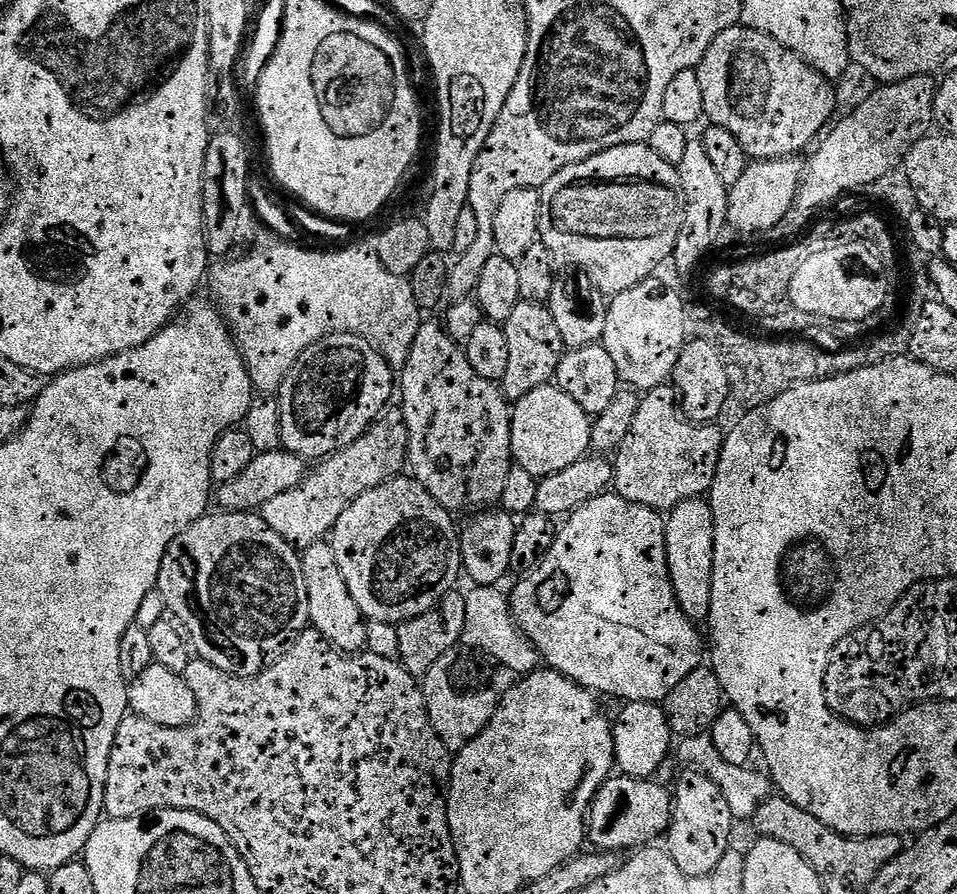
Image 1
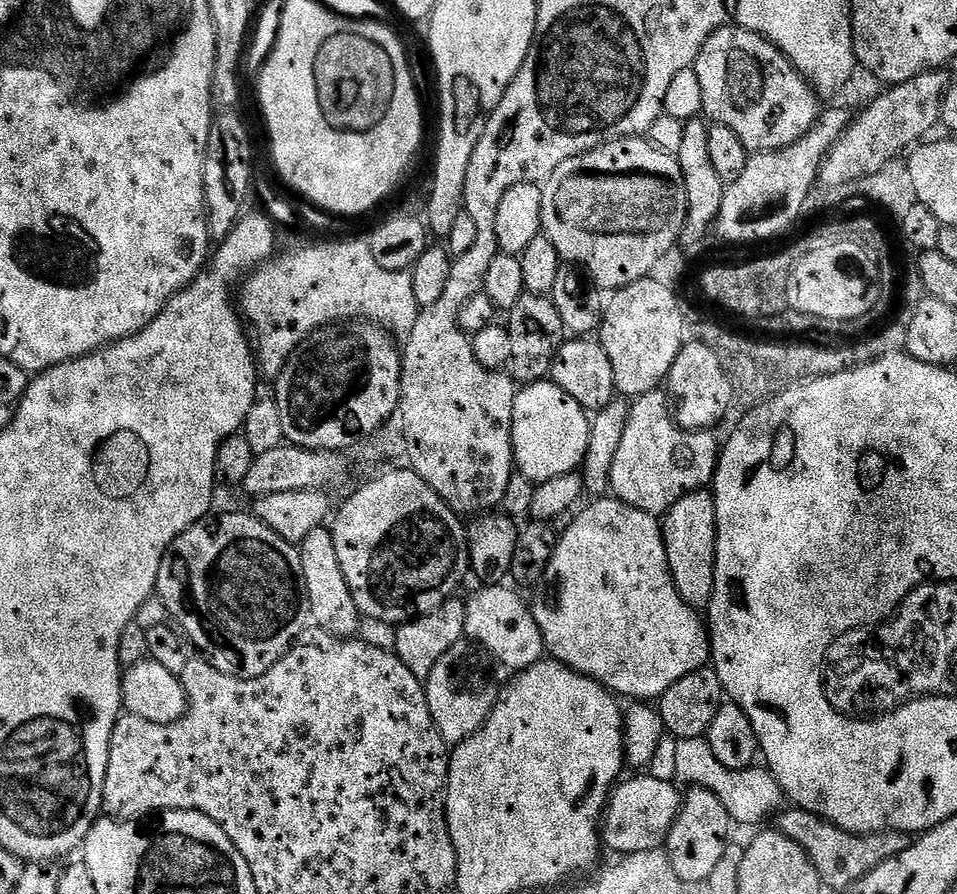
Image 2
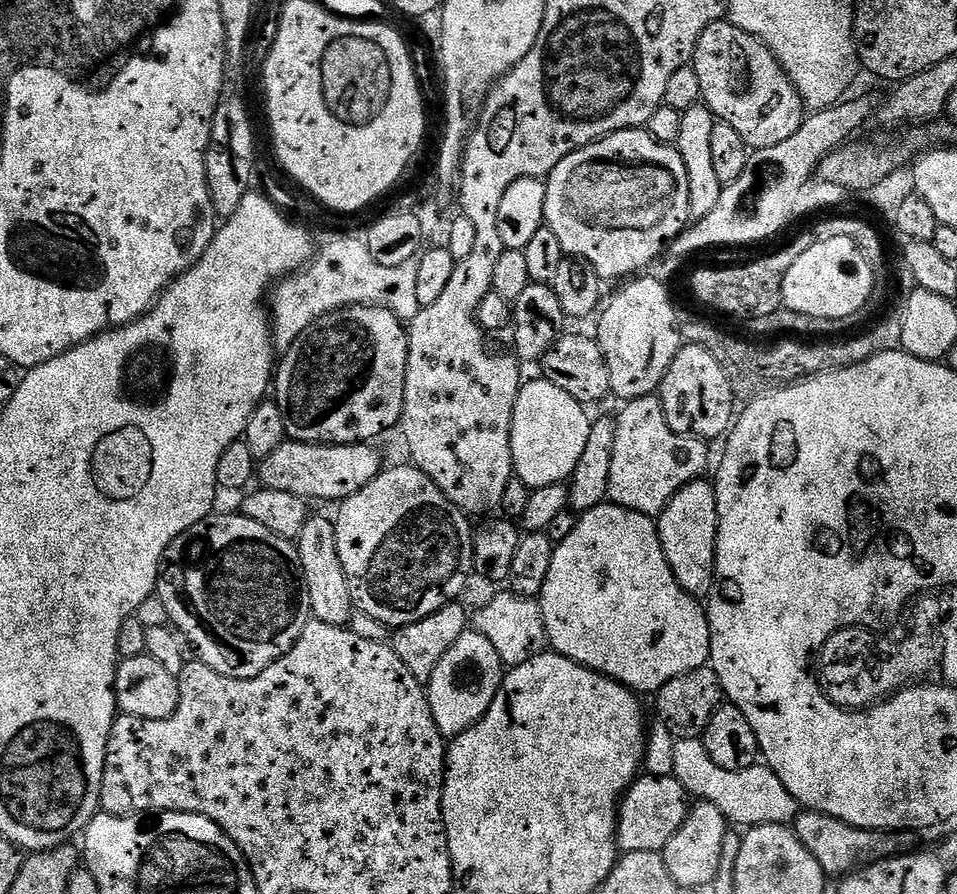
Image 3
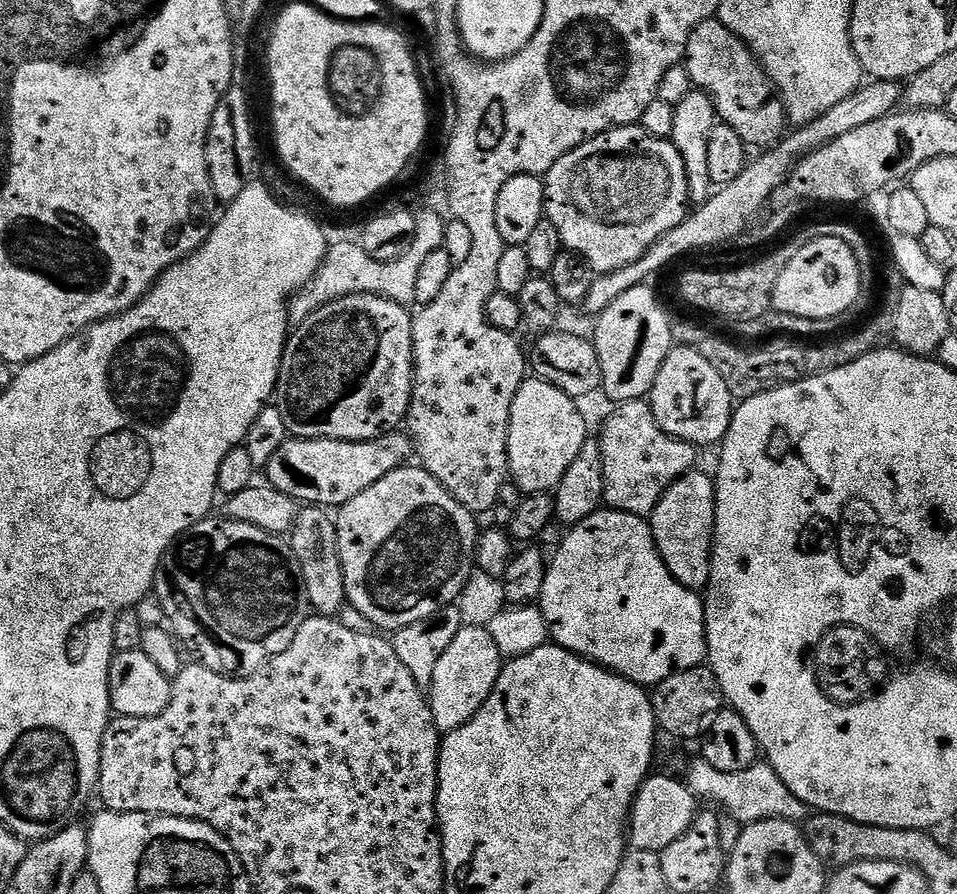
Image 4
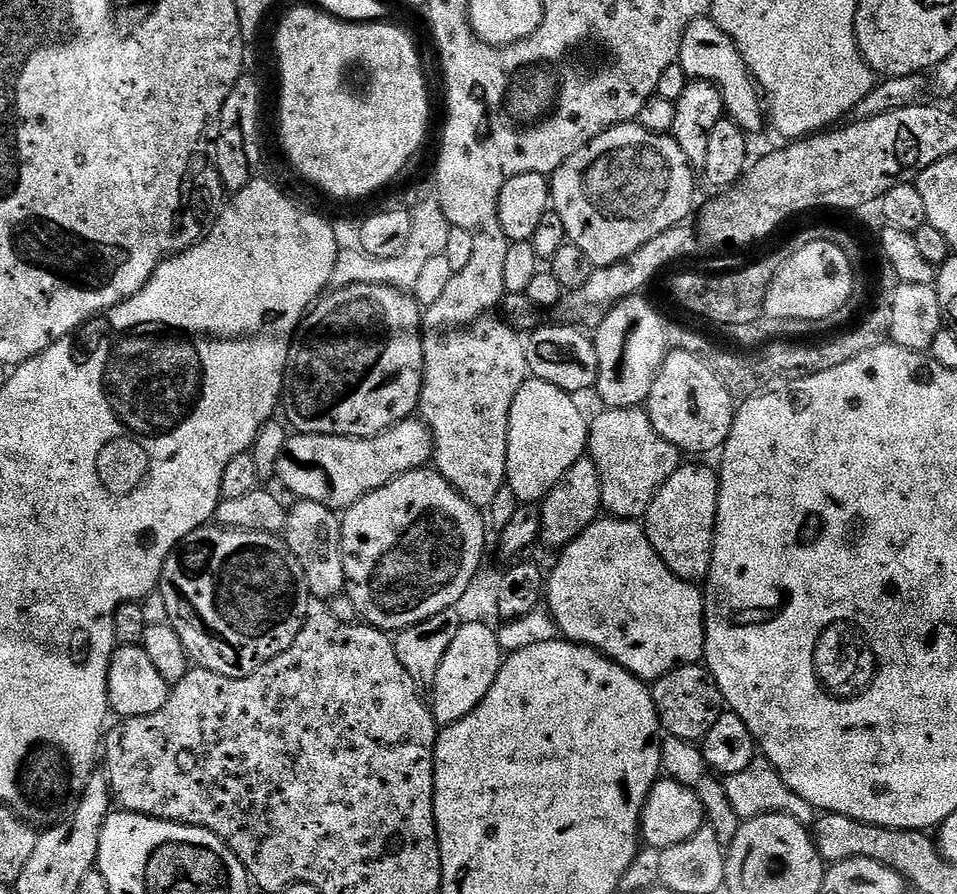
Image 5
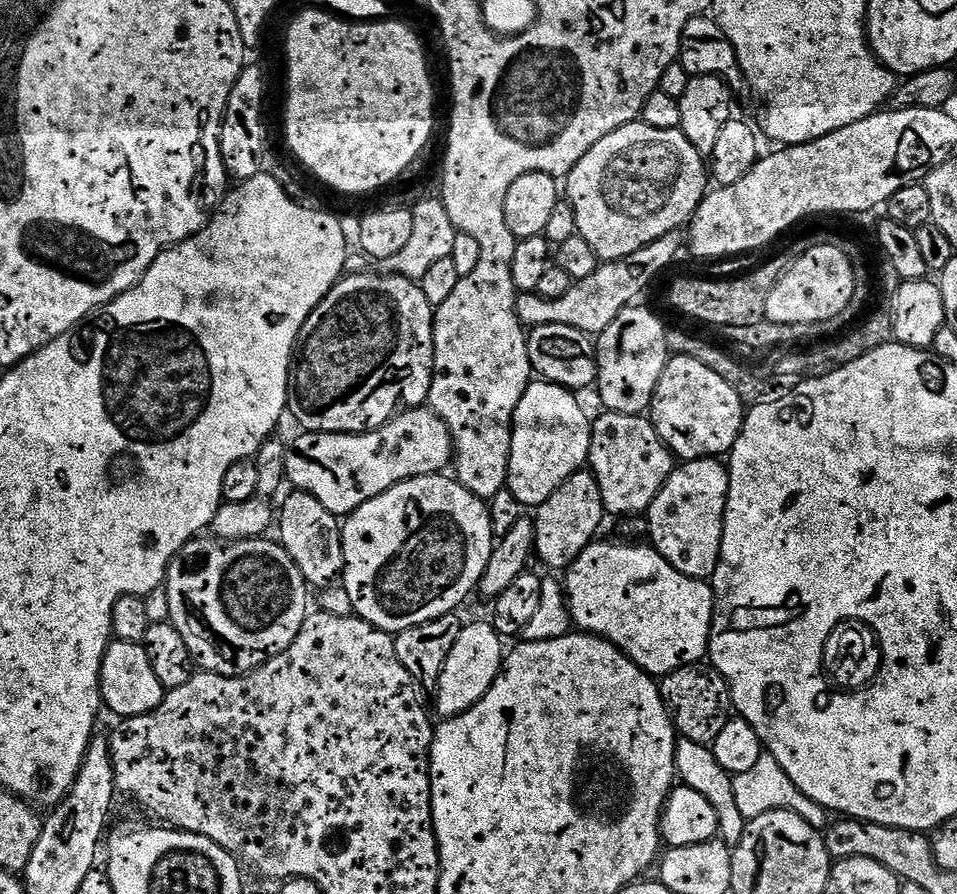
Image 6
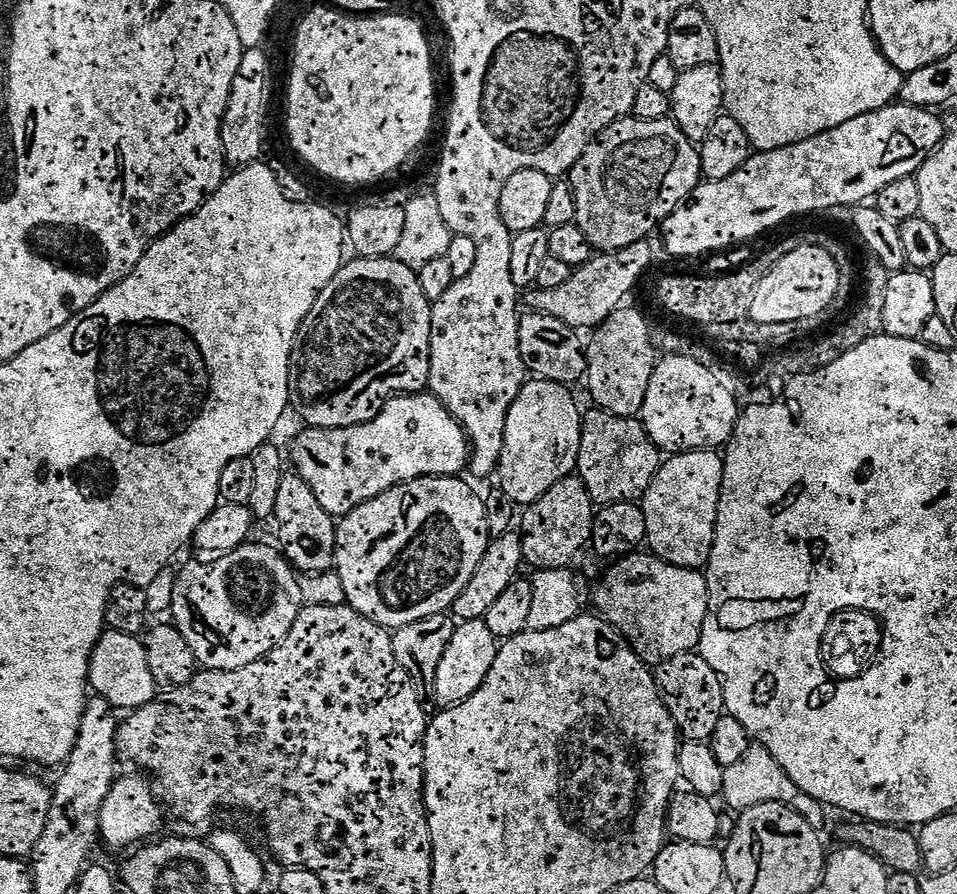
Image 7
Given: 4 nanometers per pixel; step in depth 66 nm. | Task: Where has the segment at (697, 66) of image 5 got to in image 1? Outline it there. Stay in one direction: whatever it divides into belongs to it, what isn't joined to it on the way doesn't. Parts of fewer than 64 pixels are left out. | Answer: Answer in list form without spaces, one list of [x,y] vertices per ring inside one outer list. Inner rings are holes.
[[[737,26],[722,30],[722,34],[710,42],[710,50],[706,50],[700,67],[695,71],[702,86],[703,115],[710,118],[712,124],[722,126],[722,130],[730,130],[753,161],[777,160],[803,153],[803,148],[829,127],[828,119],[838,108],[836,89],[831,79],[818,74],[818,70],[794,54],[794,50],[782,46],[782,42],[753,28]]]

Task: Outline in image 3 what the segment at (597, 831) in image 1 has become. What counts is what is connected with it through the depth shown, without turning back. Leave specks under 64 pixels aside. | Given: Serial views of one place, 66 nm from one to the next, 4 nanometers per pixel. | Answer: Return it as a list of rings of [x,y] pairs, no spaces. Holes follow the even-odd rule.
[[[671,774],[665,776],[644,776],[633,783],[623,797],[618,809],[618,848],[621,853],[632,851],[654,851],[663,853],[664,847],[678,834],[682,822],[688,817],[690,797],[684,787],[677,782],[676,777]]]

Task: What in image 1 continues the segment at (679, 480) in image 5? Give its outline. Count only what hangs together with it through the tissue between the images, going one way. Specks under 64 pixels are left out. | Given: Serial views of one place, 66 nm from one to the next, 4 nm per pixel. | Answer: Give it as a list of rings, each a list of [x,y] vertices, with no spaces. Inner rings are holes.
[[[707,499],[687,500],[674,506],[664,521],[668,569],[682,614],[693,622],[707,621],[712,613],[712,579],[714,578],[714,514]]]

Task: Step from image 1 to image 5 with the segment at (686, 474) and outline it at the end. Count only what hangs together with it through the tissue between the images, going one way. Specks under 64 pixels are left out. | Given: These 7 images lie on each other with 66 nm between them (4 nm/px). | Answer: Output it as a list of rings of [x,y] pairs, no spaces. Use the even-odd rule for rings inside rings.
[[[604,408],[596,417],[591,417],[588,425],[587,455],[591,456],[594,466],[598,466],[600,479],[600,503],[609,517],[617,520],[639,521],[648,512],[653,498],[660,487],[682,467],[682,453],[658,430],[654,430],[654,422],[650,422],[647,411],[639,408]]]

